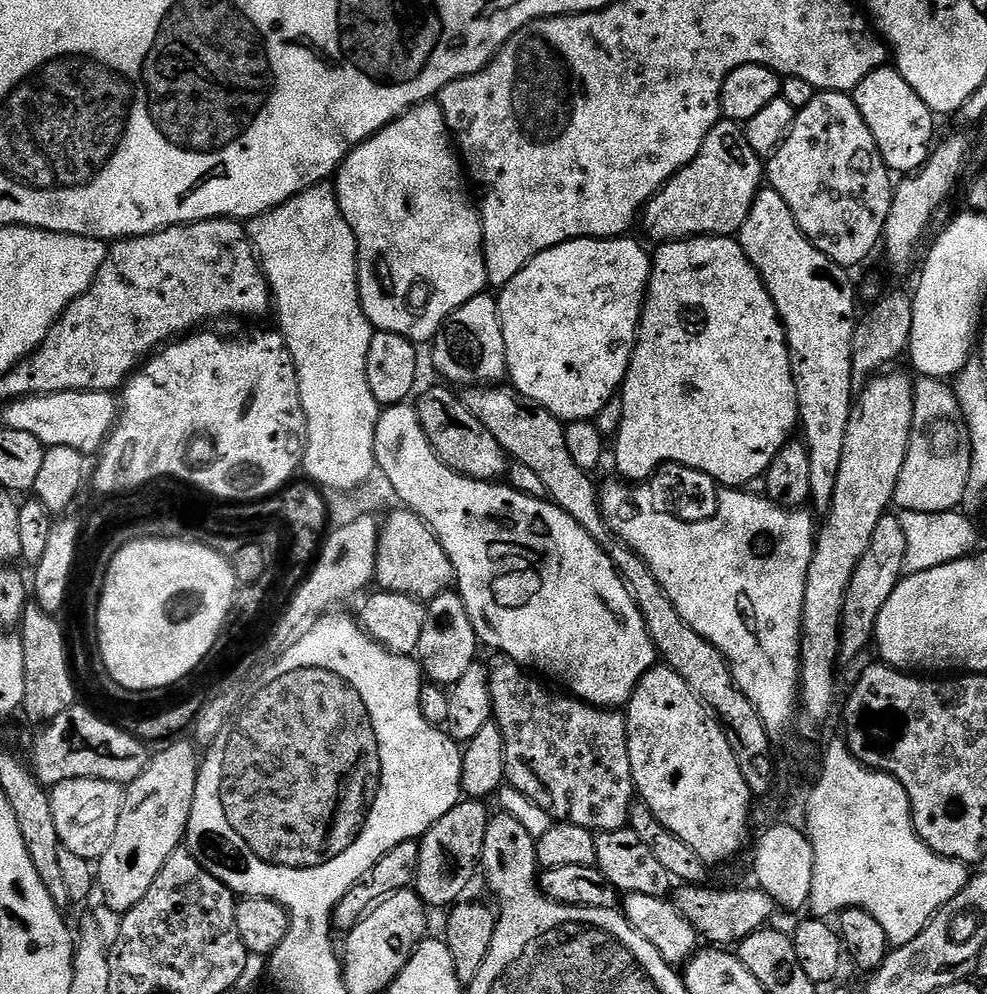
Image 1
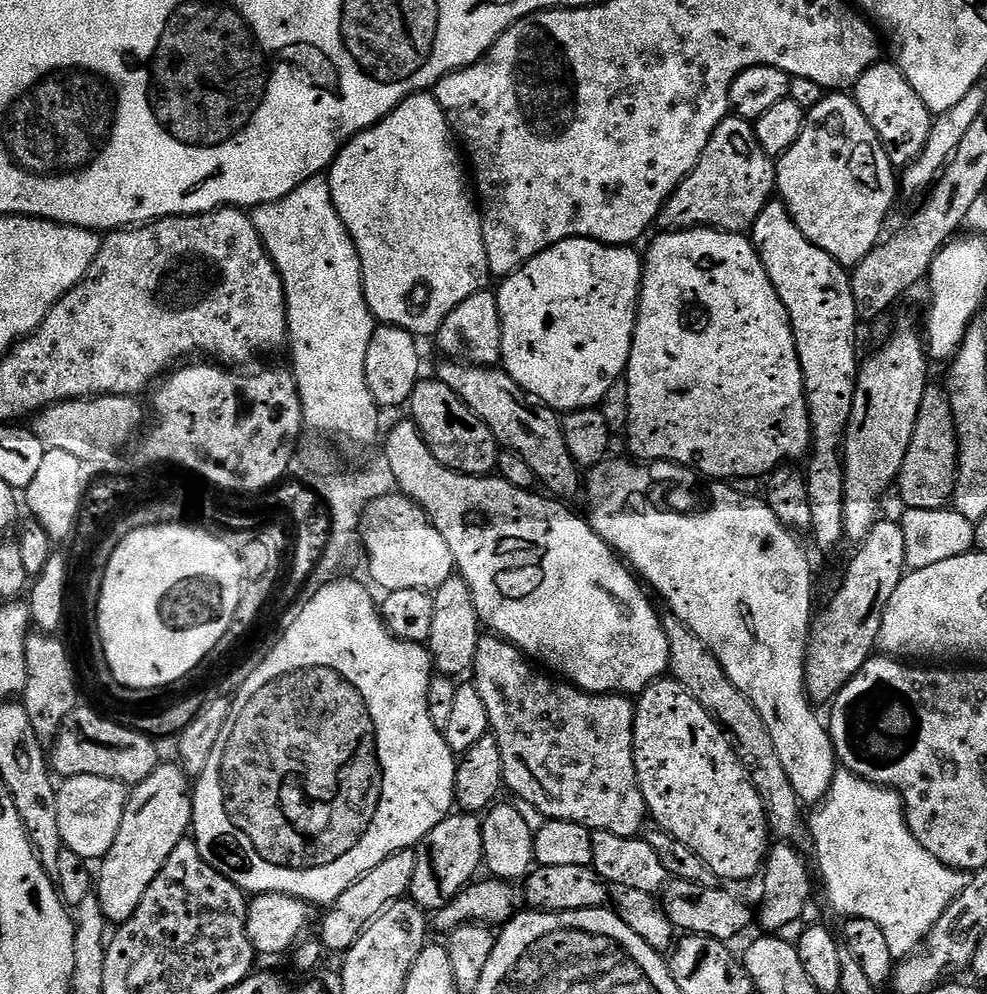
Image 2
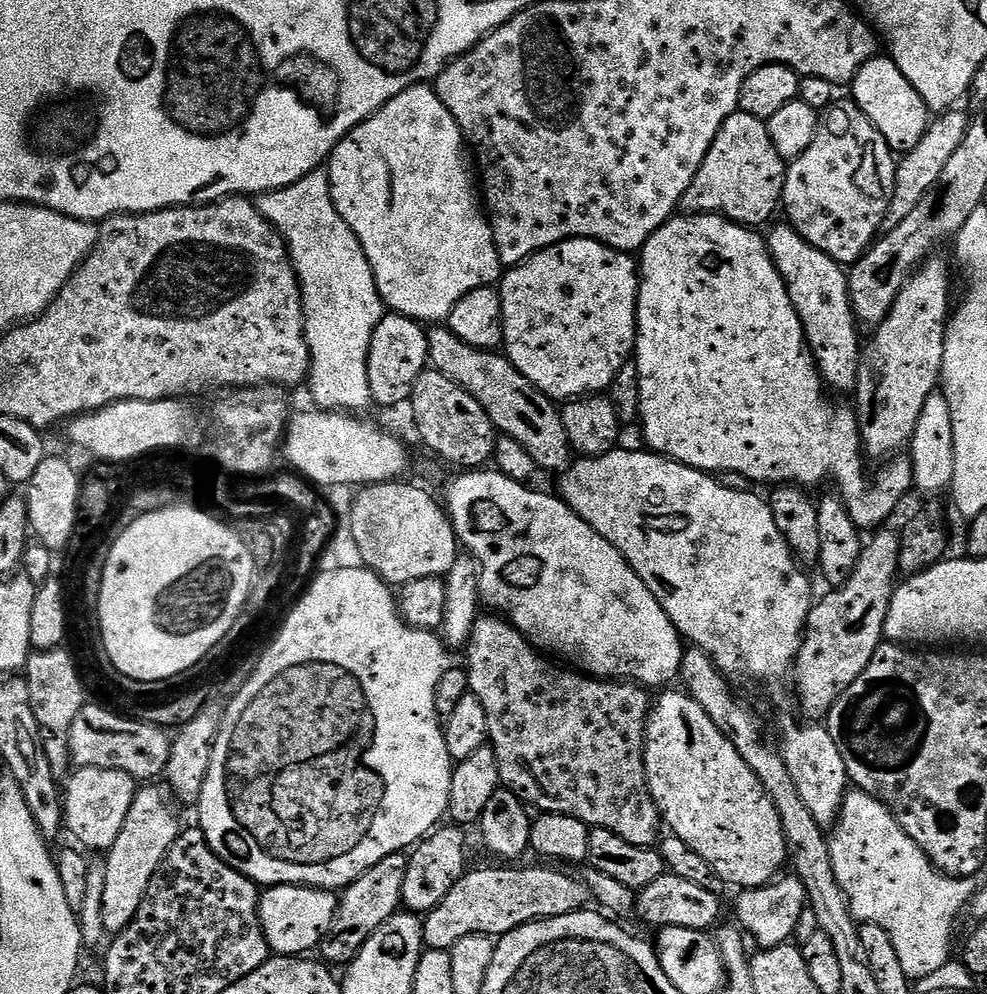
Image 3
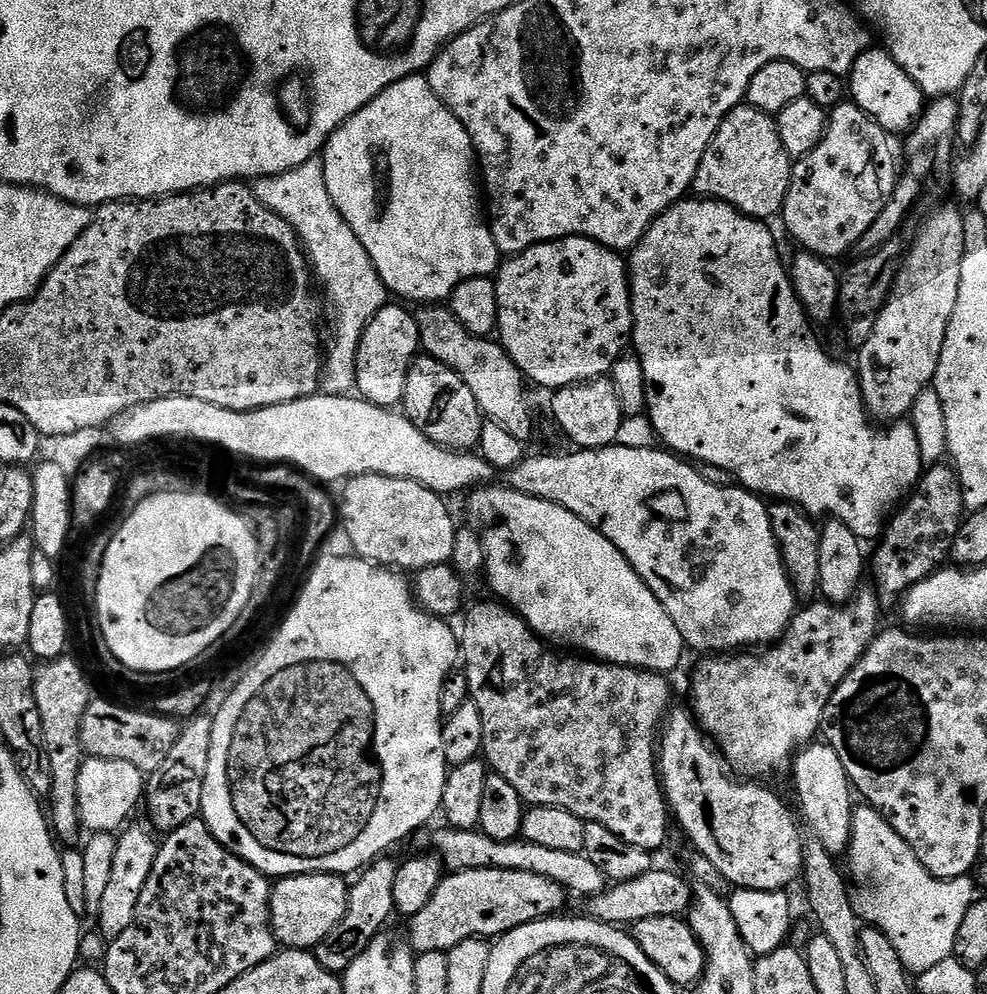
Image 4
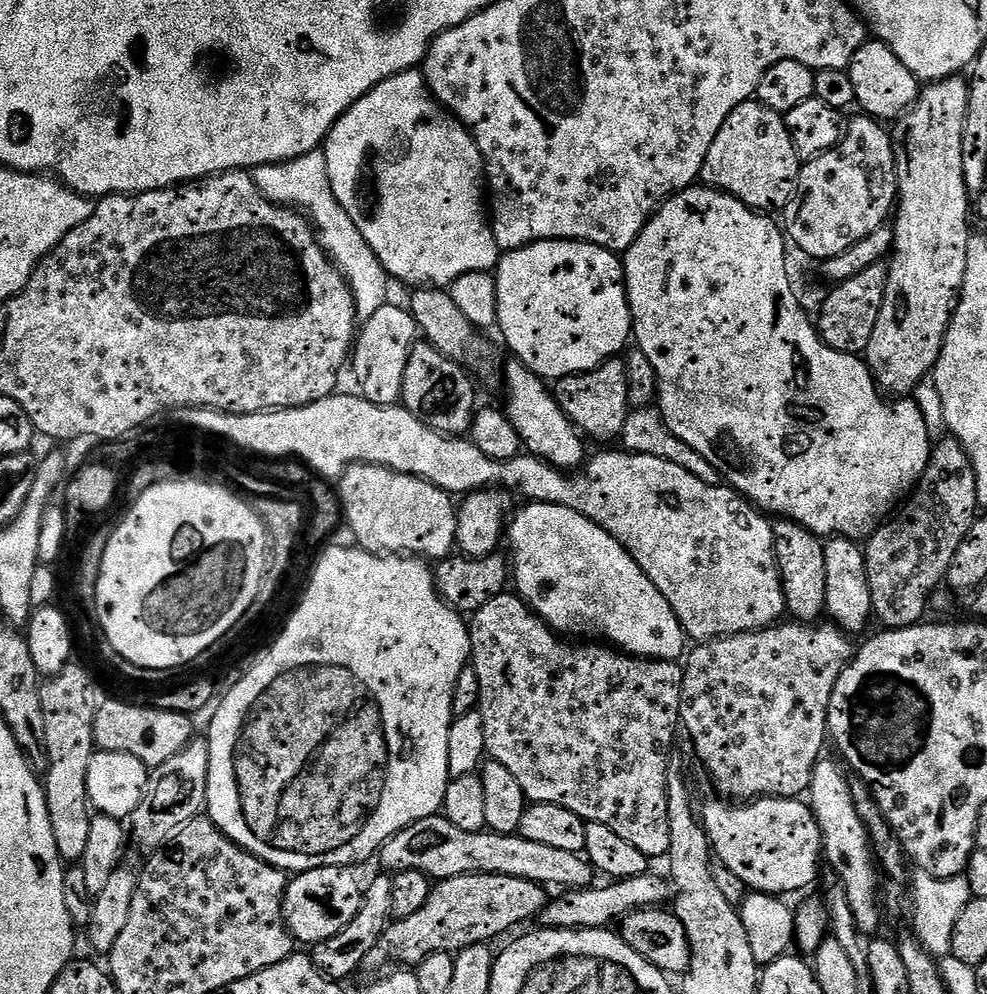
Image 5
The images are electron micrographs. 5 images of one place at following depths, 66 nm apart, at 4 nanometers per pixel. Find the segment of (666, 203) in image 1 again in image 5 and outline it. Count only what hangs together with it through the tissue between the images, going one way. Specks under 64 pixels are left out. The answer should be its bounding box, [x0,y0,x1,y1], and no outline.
[700,98,802,214]

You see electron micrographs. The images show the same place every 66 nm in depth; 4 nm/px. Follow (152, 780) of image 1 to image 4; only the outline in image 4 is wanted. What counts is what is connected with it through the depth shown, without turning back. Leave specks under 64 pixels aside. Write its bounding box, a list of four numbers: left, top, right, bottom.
[94,824,158,941]

